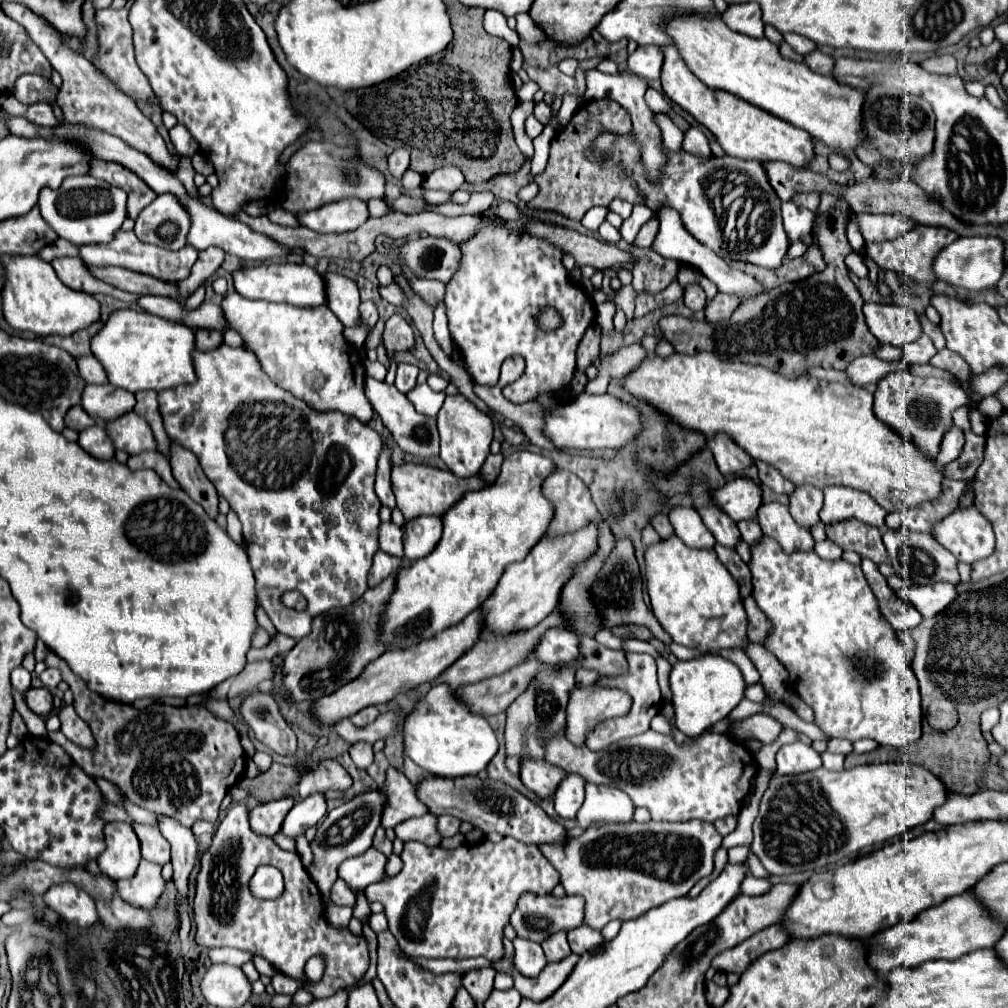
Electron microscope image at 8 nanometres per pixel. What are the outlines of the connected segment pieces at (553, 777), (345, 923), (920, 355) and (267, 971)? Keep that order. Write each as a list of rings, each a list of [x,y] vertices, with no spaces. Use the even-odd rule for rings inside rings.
[[[528,758],[520,764],[520,778],[524,786],[536,792],[540,798],[550,798],[556,792],[560,780],[564,780],[564,776],[566,774],[562,772],[562,768],[556,768],[546,760]]]
[[[329,904],[326,908],[326,917],[334,927],[348,927],[353,917],[353,907]]]
[[[922,334],[916,342],[906,344],[902,348],[902,352],[904,352],[904,360],[908,354],[908,364],[928,364],[930,358],[936,354],[936,348],[934,348],[932,340],[926,334]]]
[[[254,956],[254,958],[252,958],[252,962],[254,962],[254,966],[256,966],[256,970],[258,970],[260,974],[264,974],[264,976],[270,976],[270,978],[276,974],[276,968],[274,968],[274,966],[272,966],[268,960]]]

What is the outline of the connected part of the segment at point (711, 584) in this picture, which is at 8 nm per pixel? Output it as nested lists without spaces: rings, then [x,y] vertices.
[[[672,536],[646,548],[646,578],[652,612],[672,642],[696,648],[702,654],[718,654],[726,648],[744,650],[744,644],[748,644],[748,614],[736,580],[716,560],[716,552],[694,550]]]

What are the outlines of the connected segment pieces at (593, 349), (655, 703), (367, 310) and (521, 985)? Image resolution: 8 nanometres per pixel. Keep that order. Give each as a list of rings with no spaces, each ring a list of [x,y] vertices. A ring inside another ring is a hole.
[[[592,324],[584,338],[578,344],[578,358],[576,358],[576,368],[578,370],[586,370],[596,358],[600,356],[600,326]]]
[[[626,654],[628,660],[628,672],[622,676],[614,676],[614,678],[604,678],[600,676],[596,680],[598,686],[602,688],[618,688],[624,690],[626,694],[630,694],[632,698],[632,708],[626,716],[622,718],[610,718],[610,720],[602,720],[600,724],[596,724],[588,736],[586,736],[586,746],[590,750],[602,750],[622,738],[630,738],[636,734],[642,734],[646,730],[650,730],[650,720],[658,714],[658,706],[660,706],[660,688],[656,682],[656,662],[650,654]]]
[[[370,300],[360,304],[360,314],[362,314],[366,324],[376,324],[378,322],[378,310],[376,310],[374,302],[370,302]]]
[[[570,954],[568,958],[560,960],[560,962],[550,962],[546,964],[546,968],[536,976],[536,978],[526,978],[522,976],[512,958],[502,958],[502,960],[496,960],[492,962],[492,968],[496,972],[504,972],[504,974],[510,974],[512,980],[514,980],[514,988],[524,996],[524,998],[530,998],[530,1000],[546,1000],[546,996],[550,996],[556,988],[560,988],[560,984],[564,984],[564,980],[570,976],[572,968],[576,966],[576,960],[580,956],[578,954]]]

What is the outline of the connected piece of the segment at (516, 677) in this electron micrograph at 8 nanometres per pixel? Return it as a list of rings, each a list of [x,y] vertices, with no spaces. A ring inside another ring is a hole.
[[[530,660],[500,676],[492,676],[482,682],[458,688],[456,696],[464,700],[472,708],[472,712],[480,712],[484,716],[500,714],[506,712],[506,708],[526,690],[536,672],[538,664]]]

